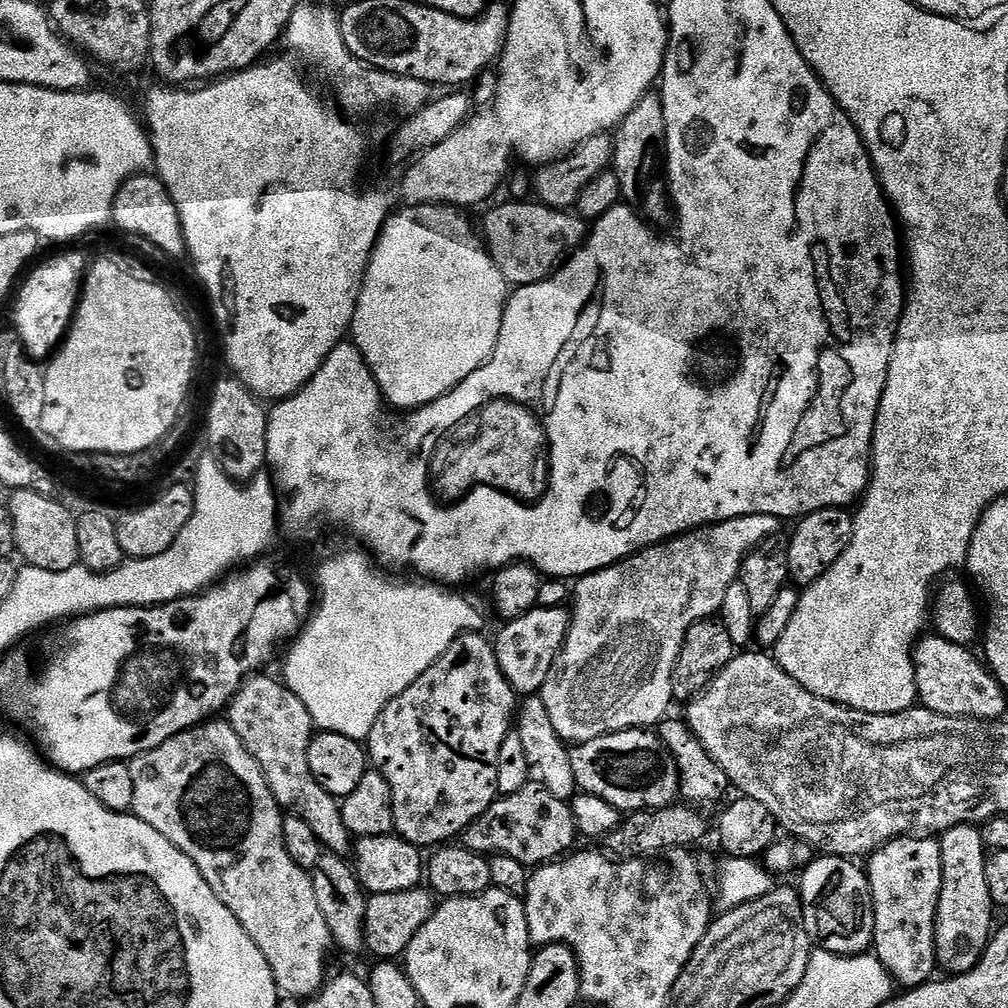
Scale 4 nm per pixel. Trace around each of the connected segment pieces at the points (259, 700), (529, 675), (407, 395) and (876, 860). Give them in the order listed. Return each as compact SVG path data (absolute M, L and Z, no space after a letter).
M268 674L249 675L248 679L240 685L240 689L232 696L232 699L228 701L226 709L228 725L234 730L234 734L238 734L238 738L242 738L242 742L248 753L254 758L254 762L258 762L258 766L270 786L270 794L274 794L281 809L285 813L305 820L310 826L310 830L314 830L318 842L327 851L347 857L353 847L354 840L348 831L346 822L342 822L341 801L326 790L322 790L322 786L318 786L318 778L314 778L314 774L310 774L308 751L314 735L310 710L306 710L306 706L302 706L300 699L292 693L287 684L279 679L276 679L277 681L271 680L270 677L264 675Z
M537 606L531 608L524 616L507 621L497 636L494 636L494 647L498 666L510 682L510 686L521 697L535 697L544 689L546 678L556 661L556 655L564 645L568 633L570 612L564 606Z
M446 204L404 206L401 212L396 210L389 215L380 232L380 237L376 239L376 245L364 275L364 285L356 303L356 313L352 319L350 336L358 351L363 354L364 361L368 363L370 370L375 372L380 391L391 407L393 404L396 408L415 410L436 400L439 396L445 396L452 388L457 388L467 376L474 374L474 370L481 368L494 354L494 346L498 342L498 334L502 330L504 306L508 302L510 285L504 279L502 270L498 270L498 266L488 253L487 247L478 239L477 233L476 236L472 233L472 224L464 216L467 215L461 209Z
M931 835L898 836L867 857L866 875L874 906L874 955L886 966L893 981L899 987L901 984L901 989L920 988L938 972L936 915L938 894L942 894L939 839Z

